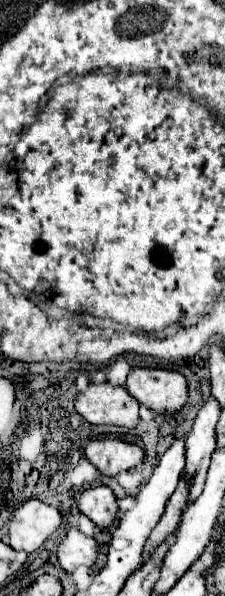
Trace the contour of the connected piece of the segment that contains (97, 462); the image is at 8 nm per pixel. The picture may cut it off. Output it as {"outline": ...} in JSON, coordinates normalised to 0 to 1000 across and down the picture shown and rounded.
{"outline":[[[449,735],[387,745],[378,765],[458,799],[520,799],[556,789],[600,785],[636,772],[636,755],[538,738]]]}

